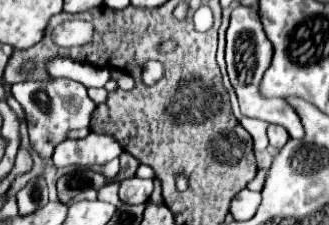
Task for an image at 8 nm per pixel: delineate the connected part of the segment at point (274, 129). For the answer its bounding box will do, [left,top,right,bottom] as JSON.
[267,124,289,148]

